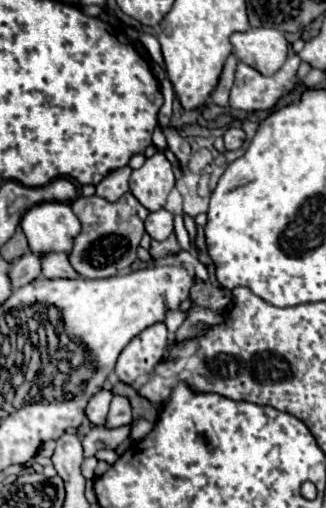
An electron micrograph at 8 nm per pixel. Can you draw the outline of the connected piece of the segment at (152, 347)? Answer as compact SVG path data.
M154 324L140 332L120 354L116 362L116 376L124 384L134 384L138 376L150 374L164 358L168 348L168 330L164 324Z

